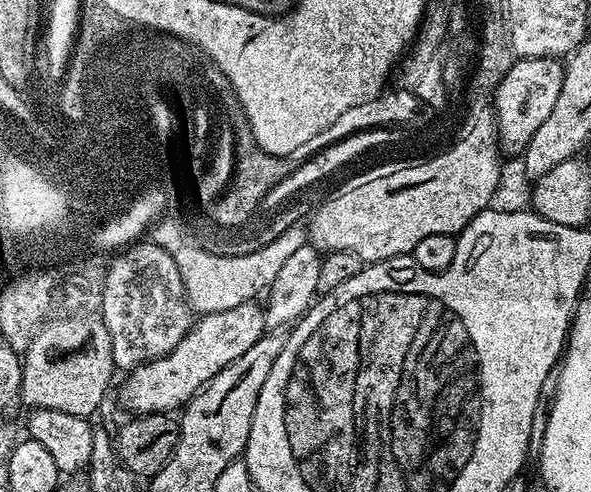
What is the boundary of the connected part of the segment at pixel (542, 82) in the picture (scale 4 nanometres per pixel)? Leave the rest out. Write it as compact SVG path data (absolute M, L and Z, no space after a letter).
M521 57L513 63L509 72L498 83L500 128L506 149L515 151L519 155L523 153L534 131L546 122L550 111L554 110L563 81L563 63L555 57Z

